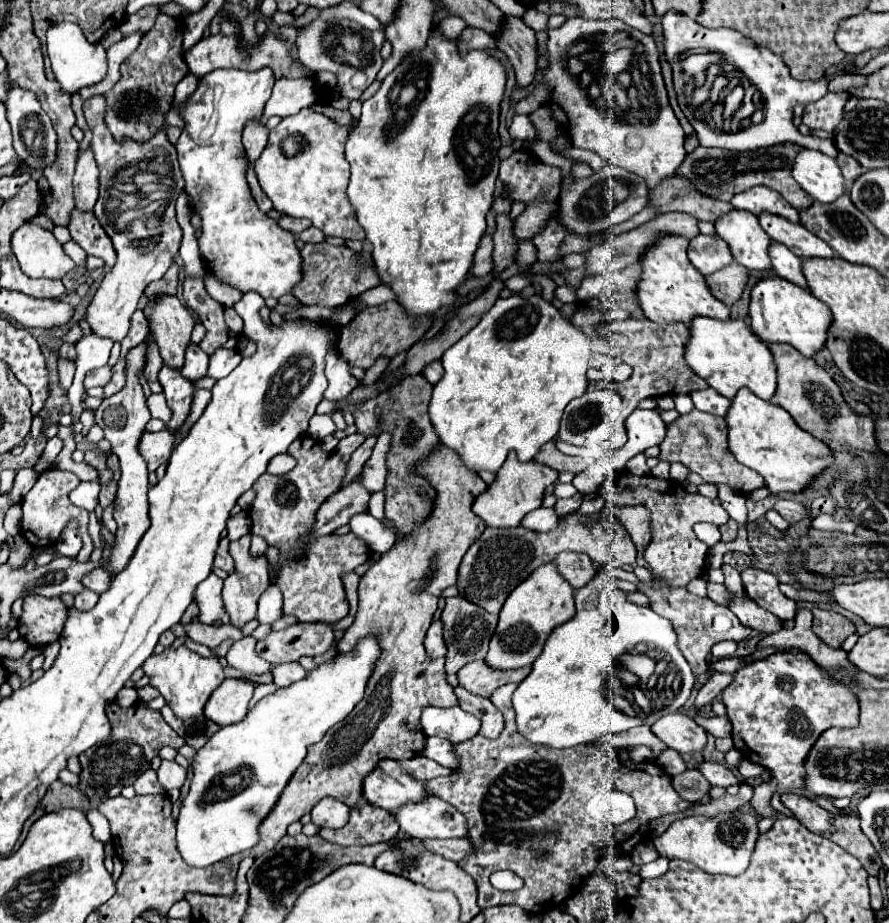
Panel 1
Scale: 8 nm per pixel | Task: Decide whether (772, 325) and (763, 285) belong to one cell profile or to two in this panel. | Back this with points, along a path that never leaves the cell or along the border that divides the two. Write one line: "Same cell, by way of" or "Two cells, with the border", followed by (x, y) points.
Same cell, by way of (768, 295)

